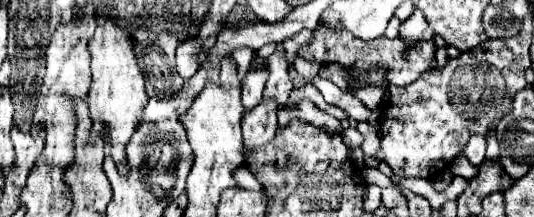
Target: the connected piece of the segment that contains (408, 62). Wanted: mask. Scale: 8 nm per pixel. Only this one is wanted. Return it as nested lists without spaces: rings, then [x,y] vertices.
[[[317,28],[315,30],[315,40],[307,48],[301,48],[297,56],[305,58],[305,60],[315,60],[315,62],[321,62],[321,64],[337,62],[343,68],[363,68],[363,70],[369,70],[373,66],[383,66],[383,68],[389,70],[389,74],[387,74],[389,84],[409,86],[423,72],[427,72],[433,66],[435,42],[421,42],[419,46],[409,50],[409,48],[405,48],[405,44],[399,38],[387,40],[385,36],[381,36],[381,38],[365,42],[365,40],[357,40],[351,32],[331,32],[329,28]]]

